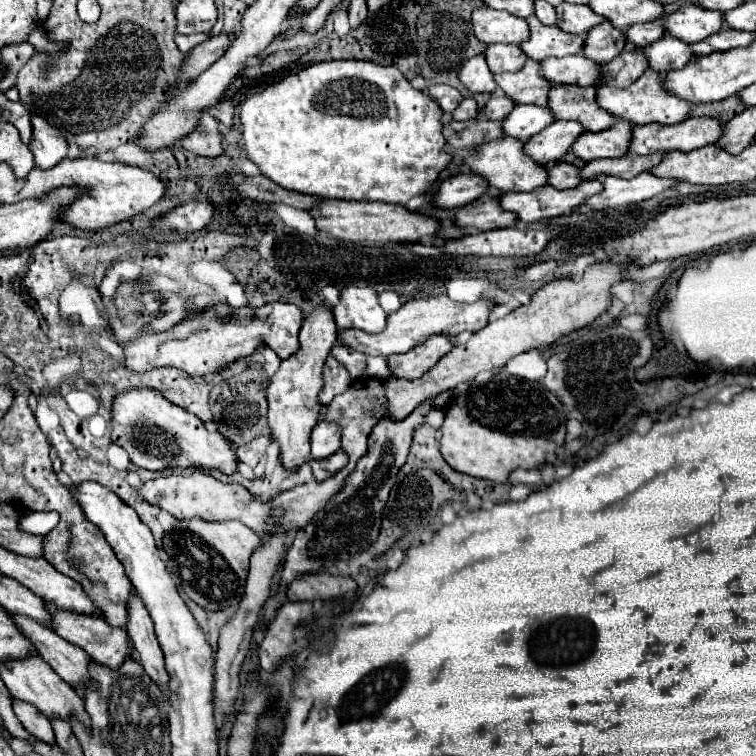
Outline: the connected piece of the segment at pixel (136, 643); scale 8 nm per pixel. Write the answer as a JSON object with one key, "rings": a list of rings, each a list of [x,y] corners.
{"rings":[[[131,589],[131,593],[129,593],[127,613],[129,613],[129,619],[127,619],[125,631],[133,643],[133,649],[139,655],[139,661],[145,667],[145,671],[149,673],[149,677],[153,681],[157,681],[157,685],[161,685],[163,693],[167,695],[169,689],[165,689],[165,681],[169,681],[169,677],[165,677],[163,653],[155,639],[153,621],[149,617],[149,611],[143,605],[143,601],[135,589]]]}

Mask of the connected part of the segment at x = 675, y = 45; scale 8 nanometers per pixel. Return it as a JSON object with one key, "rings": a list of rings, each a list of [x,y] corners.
{"rings":[[[661,37],[661,41],[635,49],[645,55],[649,69],[657,73],[665,73],[669,69],[681,69],[681,65],[685,65],[685,61],[693,57],[689,45],[685,45],[685,41],[677,41],[675,37]]]}

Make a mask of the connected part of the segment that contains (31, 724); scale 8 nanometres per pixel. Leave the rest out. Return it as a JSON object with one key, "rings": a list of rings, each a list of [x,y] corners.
{"rings":[[[13,699],[13,711],[15,711],[17,719],[23,723],[23,727],[33,737],[37,737],[39,741],[45,741],[45,743],[53,743],[55,741],[53,727],[49,725],[49,719],[35,705],[19,701],[19,699]]]}

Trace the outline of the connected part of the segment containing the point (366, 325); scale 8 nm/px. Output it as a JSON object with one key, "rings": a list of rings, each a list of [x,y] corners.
{"rings":[[[349,285],[341,289],[341,301],[333,307],[335,325],[339,329],[361,329],[369,333],[379,333],[385,329],[385,311],[379,305],[377,291],[373,287]]]}

